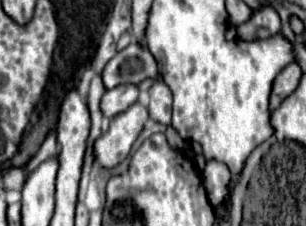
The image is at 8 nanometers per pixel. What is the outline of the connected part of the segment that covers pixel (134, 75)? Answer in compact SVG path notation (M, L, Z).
M132 42L106 64L102 78L106 90L118 84L140 84L148 78L158 78L158 62L148 48Z

